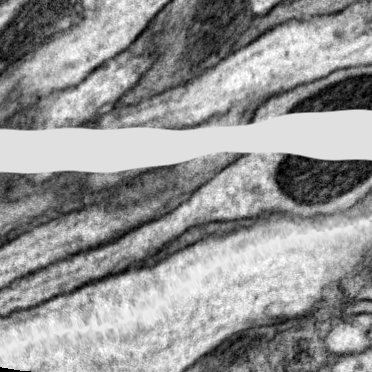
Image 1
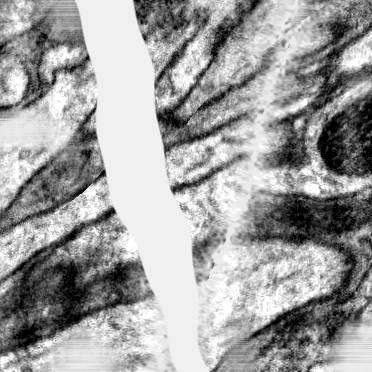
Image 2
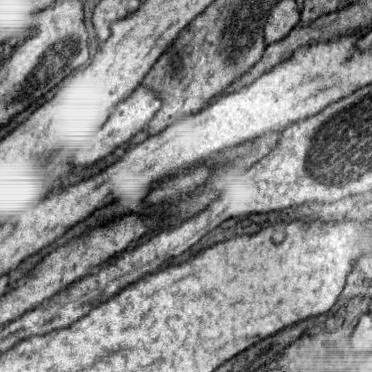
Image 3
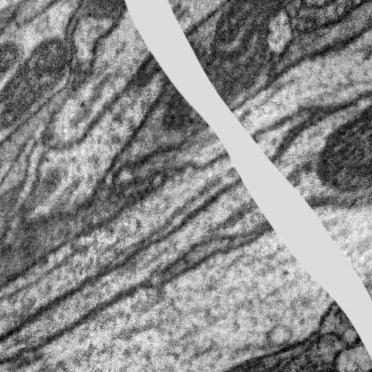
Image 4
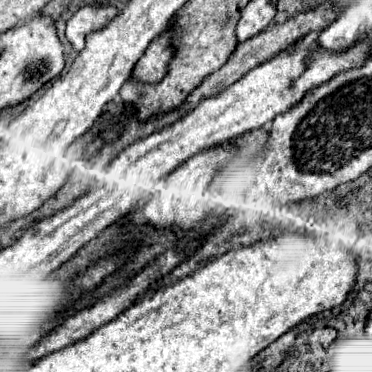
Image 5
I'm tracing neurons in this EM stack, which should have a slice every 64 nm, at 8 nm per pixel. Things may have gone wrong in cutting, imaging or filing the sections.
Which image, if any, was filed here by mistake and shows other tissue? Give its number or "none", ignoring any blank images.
none

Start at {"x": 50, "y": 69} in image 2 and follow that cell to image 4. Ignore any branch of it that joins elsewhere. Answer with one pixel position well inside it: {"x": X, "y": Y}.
{"x": 91, "y": 29}

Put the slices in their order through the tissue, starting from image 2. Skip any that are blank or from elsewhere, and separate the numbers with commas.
2, 5, 3, 1, 4

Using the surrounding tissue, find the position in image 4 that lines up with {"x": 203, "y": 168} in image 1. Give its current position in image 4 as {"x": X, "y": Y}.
{"x": 207, "y": 187}

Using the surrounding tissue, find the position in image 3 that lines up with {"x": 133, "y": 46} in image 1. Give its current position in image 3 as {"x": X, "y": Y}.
{"x": 154, "y": 71}

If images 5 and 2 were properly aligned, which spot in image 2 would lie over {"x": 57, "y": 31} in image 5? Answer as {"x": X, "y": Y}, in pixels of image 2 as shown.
{"x": 32, "y": 61}

